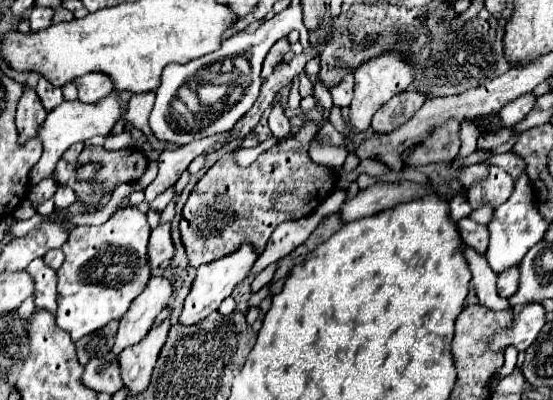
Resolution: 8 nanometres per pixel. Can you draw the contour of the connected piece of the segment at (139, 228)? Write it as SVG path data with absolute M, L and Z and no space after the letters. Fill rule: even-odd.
M134 207L118 209L104 225L82 225L70 231L70 237L62 245L66 259L58 271L56 323L60 329L68 331L74 341L106 327L114 319L122 319L130 303L140 295L140 289L144 289L150 279L148 239L150 225L146 213ZM120 245L132 245L132 255L128 255L130 249L122 251L124 247Z

